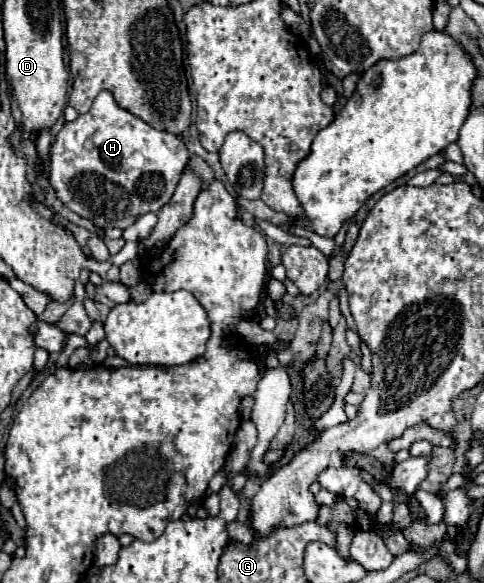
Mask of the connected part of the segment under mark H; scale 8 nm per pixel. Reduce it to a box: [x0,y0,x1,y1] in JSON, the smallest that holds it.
[50,90,188,228]

